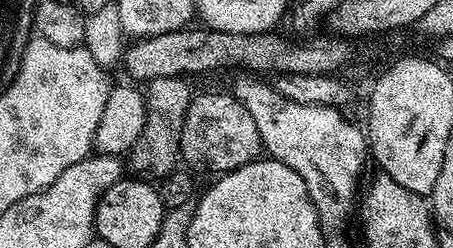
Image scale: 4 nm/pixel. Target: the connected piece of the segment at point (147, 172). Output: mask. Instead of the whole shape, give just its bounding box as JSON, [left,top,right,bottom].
[126,76,194,180]

